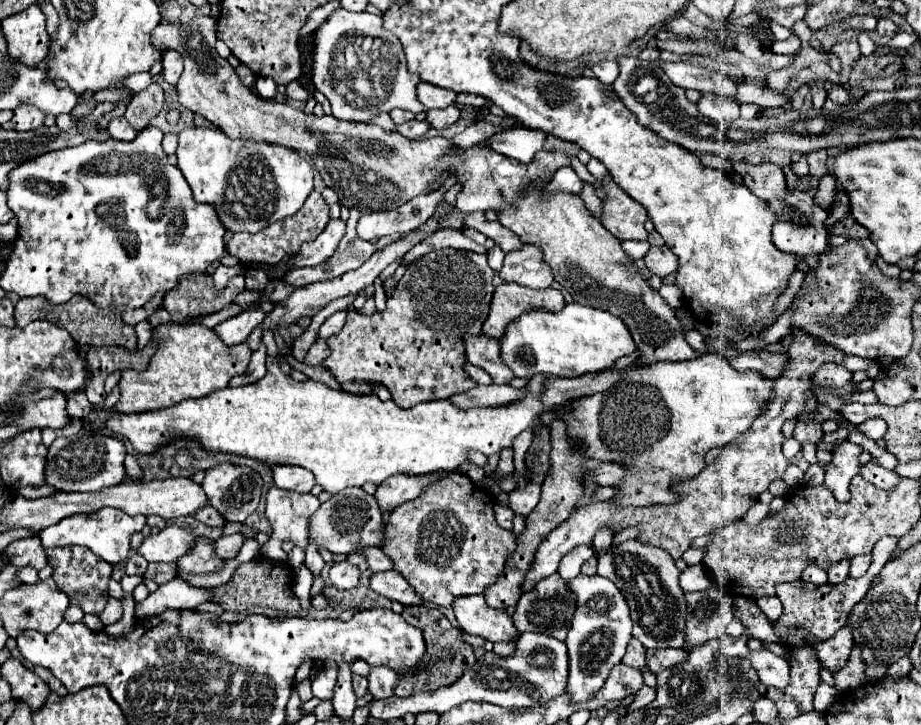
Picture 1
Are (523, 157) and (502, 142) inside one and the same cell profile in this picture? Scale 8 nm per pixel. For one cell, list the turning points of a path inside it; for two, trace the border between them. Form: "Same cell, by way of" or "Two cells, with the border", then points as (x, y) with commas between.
Same cell, by way of (511, 148)

